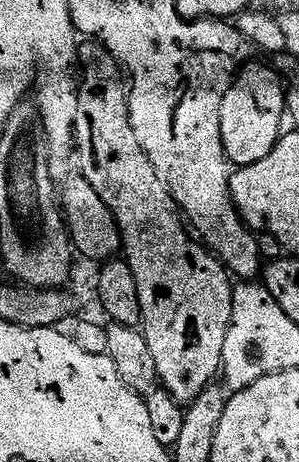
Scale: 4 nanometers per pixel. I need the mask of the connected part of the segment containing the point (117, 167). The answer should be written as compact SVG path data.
M83 43L77 48L77 60L81 65L81 91L79 117L73 137L77 156L79 152L78 171L87 179L89 186L97 190L101 202L109 206L123 235L122 251L127 265L133 270L133 278L137 278L137 298L141 298L143 315L141 331L153 354L158 383L167 389L167 393L178 404L190 406L204 389L212 385L214 380L211 379L218 374L219 368L224 367L223 351L225 334L231 321L233 277L223 267L223 261L185 227L170 190L161 182L157 170L153 170L153 162L149 162L145 150L141 150L141 142L137 142L131 121L129 88L120 69L109 59L102 44Z

